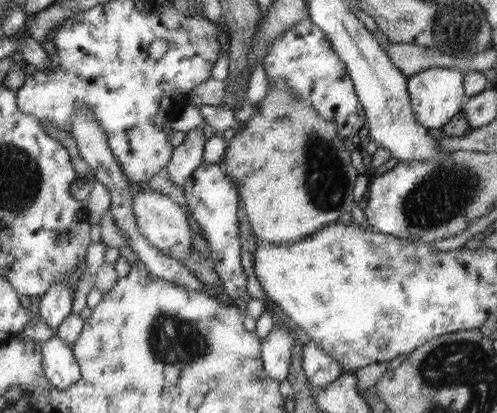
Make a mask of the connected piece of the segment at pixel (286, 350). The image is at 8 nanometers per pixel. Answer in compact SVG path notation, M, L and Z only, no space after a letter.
M274 326L268 338L261 342L260 358L270 378L283 381L289 376L292 345L294 345L292 332L280 326Z

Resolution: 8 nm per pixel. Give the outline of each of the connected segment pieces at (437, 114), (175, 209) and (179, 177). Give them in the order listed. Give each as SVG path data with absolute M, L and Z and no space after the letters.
M436 67L428 68L408 78L409 95L412 100L416 119L427 129L440 130L448 124L463 108L465 90L463 89L464 72L454 68Z
M139 187L134 191L132 197L132 210L134 210L134 219L140 235L144 236L152 246L160 250L165 256L174 260L179 260L181 264L187 258L187 254L192 252L190 226L186 222L184 210L172 202L168 195L158 194L154 190L144 190Z
M192 129L186 133L182 144L174 147L173 158L167 164L167 173L173 183L184 186L192 173L205 161L202 154L206 141L204 130Z

